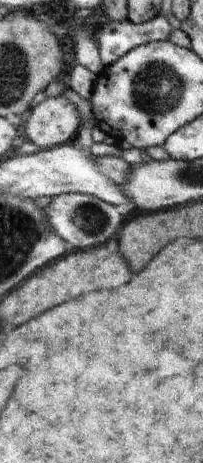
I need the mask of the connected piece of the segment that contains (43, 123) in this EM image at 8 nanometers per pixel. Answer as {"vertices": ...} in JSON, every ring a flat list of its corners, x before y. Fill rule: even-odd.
{"vertices":[[62,94,48,97,30,111,23,133,28,140,48,150,74,142,83,125,77,104]]}

